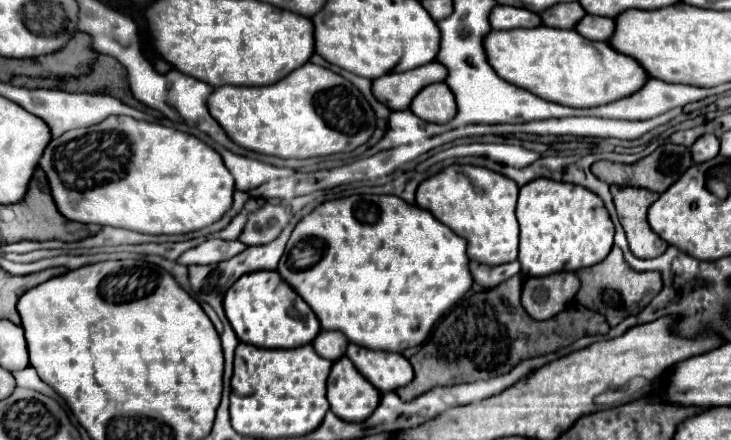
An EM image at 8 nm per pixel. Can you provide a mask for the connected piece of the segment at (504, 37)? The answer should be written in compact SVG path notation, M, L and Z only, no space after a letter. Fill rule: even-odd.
M544 25L532 31L490 31L482 45L498 77L568 107L596 107L628 97L648 79L646 71L632 57L614 51L608 43L584 39L576 31Z

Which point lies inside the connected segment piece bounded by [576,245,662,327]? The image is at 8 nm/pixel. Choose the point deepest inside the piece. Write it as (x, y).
(610, 287)

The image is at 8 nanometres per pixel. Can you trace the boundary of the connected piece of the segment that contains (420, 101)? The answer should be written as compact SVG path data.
M432 83L412 99L410 111L424 121L446 123L456 113L456 101L446 83Z

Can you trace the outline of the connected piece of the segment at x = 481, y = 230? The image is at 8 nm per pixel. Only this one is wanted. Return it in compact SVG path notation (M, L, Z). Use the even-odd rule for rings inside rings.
M450 165L420 183L416 205L430 211L456 235L468 241L470 259L484 265L504 265L518 257L518 221L514 215L518 185L490 169L474 165Z

